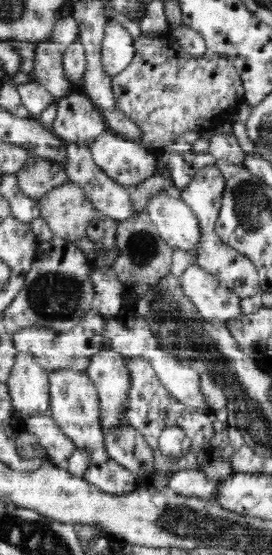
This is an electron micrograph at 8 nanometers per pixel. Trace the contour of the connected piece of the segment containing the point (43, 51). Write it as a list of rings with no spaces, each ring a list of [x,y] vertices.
[[[39,42],[33,47],[35,52],[33,77],[55,98],[76,92],[76,88],[71,85],[64,72],[63,58],[66,47],[65,44],[58,42]]]

